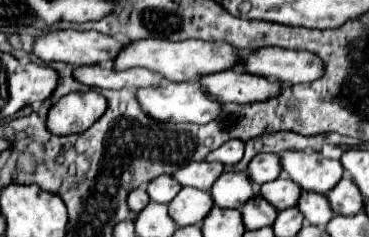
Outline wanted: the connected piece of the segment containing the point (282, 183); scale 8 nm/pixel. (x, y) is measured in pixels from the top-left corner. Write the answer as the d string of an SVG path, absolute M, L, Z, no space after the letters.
M277 178L261 186L261 196L269 200L269 204L273 204L277 210L295 206L299 194L301 194L301 188L293 184L293 180L289 178Z

